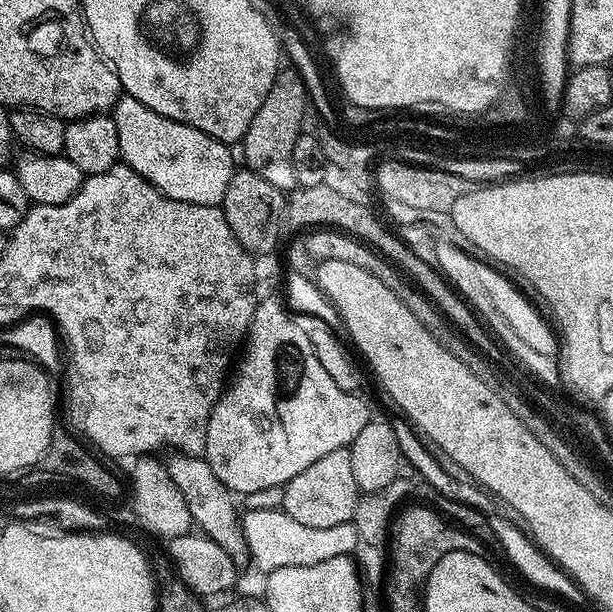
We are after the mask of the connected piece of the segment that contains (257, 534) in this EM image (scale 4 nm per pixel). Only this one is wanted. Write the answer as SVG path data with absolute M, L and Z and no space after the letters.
M282 508L249 510L242 514L241 524L250 564L263 569L264 574L281 567L309 567L313 563L325 563L325 559L354 554L354 549L358 550L361 545L351 521L337 527L305 527L305 523L297 523L297 519L283 512Z

